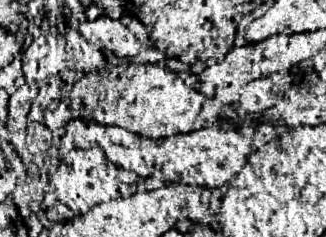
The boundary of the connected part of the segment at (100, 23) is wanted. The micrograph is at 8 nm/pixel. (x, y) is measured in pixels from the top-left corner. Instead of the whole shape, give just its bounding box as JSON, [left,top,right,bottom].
[80,18,144,56]

